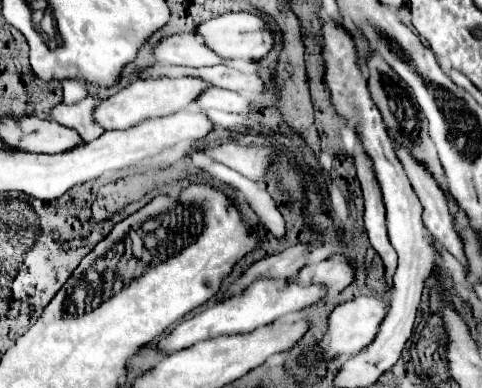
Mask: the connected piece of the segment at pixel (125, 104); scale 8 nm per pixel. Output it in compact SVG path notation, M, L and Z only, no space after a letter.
M193 77L137 79L137 81L129 83L127 87L119 89L115 95L111 95L107 99L101 99L93 109L93 117L95 117L95 123L99 127L103 127L105 131L127 129L127 127L133 127L133 125L137 125L137 123L141 123L145 119L163 117L163 115L171 115L171 113L179 111L181 107L189 105L205 87L209 87L209 85L199 81L199 79L193 79Z

